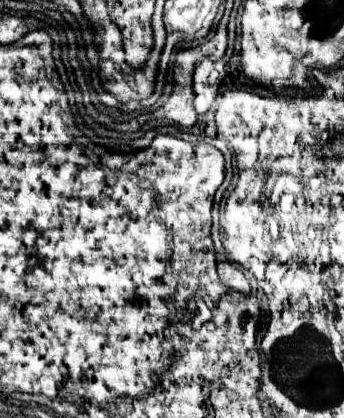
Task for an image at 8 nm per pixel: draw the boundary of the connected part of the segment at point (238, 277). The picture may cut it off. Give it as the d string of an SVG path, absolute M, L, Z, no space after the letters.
M217 262L217 272L219 272L219 280L229 290L249 294L249 280L247 280L245 272L239 266L233 266L229 262Z

